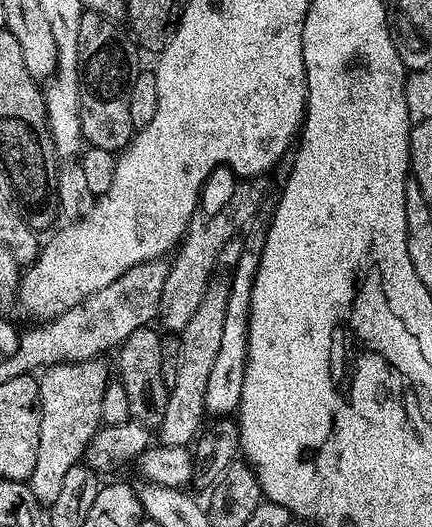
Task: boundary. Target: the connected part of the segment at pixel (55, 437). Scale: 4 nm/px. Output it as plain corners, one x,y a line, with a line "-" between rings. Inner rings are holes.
100,358
84,359
81,363
56,363
39,375
41,420
39,421
39,457
27,480
38,504
54,503
72,467
85,458
87,445
102,426
103,393
109,388
111,376

